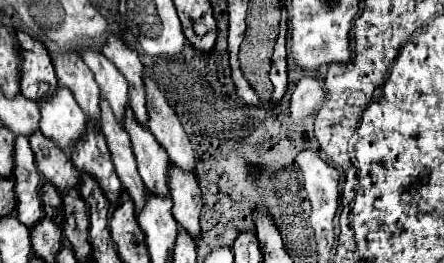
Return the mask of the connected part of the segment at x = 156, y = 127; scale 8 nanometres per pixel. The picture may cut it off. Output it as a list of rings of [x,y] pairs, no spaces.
[[[143,75],[143,83],[145,83],[145,93],[147,93],[147,115],[149,115],[147,125],[151,133],[169,153],[169,159],[177,163],[177,167],[193,171],[195,155],[187,139],[187,133],[181,127],[179,117],[175,115],[175,111],[171,109],[165,95],[155,85],[155,81],[149,79],[149,75]]]

